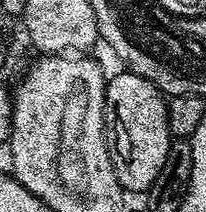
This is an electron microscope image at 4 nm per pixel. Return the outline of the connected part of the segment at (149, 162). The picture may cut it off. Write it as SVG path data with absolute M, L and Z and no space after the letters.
M129 71L121 72L106 82L106 145L123 190L130 195L142 195L156 183L172 140L167 98L148 79Z

